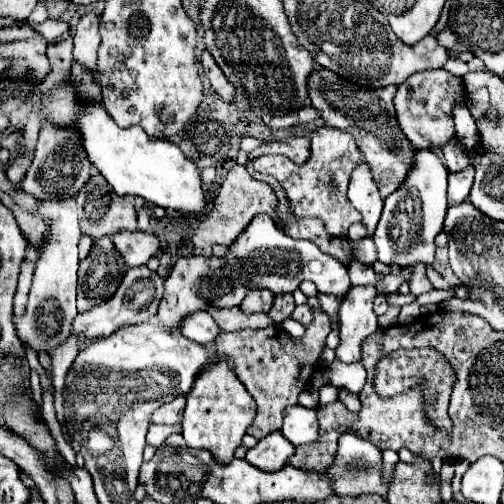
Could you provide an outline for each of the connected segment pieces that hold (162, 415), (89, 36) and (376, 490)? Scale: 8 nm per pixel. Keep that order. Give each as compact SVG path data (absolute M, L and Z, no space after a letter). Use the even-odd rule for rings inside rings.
M176 396L174 400L162 404L152 414L152 424L180 424L182 422L182 410L186 406L186 396Z
M88 12L80 18L76 32L74 32L74 60L82 64L86 70L96 74L96 50L100 46L98 34L100 18L94 12Z
M346 432L338 438L338 450L334 454L334 462L326 468L326 476L332 484L334 496L344 498L360 498L360 496L386 496L388 486L382 480L382 450L378 450L370 440L360 438L358 434Z

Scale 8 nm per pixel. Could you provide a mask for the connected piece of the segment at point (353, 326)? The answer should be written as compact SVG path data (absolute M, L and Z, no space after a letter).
M352 286L340 306L340 344L336 358L340 362L360 362L362 342L378 330L378 318L372 310L376 296L374 286Z

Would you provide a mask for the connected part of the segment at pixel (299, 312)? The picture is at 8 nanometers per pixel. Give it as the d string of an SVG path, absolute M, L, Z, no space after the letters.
M296 306L292 312L292 318L298 320L300 324L308 326L308 324L312 324L312 308L310 306Z

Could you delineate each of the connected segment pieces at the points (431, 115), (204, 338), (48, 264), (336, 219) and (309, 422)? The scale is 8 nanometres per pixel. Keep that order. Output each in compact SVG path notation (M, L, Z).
M424 70L412 74L402 86L398 86L394 106L398 114L398 124L406 138L416 148L444 148L454 136L454 106L466 102L466 90L462 78L446 72L446 70Z
M198 312L194 314L194 318L186 318L186 326L182 326L182 336L208 346L216 340L216 336L220 334L220 326L214 322L214 318L208 312Z
M42 200L38 212L50 222L50 240L42 244L42 254L36 262L34 282L28 296L28 306L22 316L14 316L14 326L18 338L24 346L32 348L36 354L54 350L68 336L72 336L72 322L78 314L76 310L76 282L78 282L78 244L82 237L78 226L76 202L48 202Z
M316 128L312 132L310 160L304 166L297 166L286 156L261 155L254 160L254 170L262 174L270 174L280 182L288 198L290 214L294 218L300 220L300 218L316 216L326 224L332 236L342 236L348 232L352 224L362 222L360 212L350 204L346 196L350 174L354 166L358 166L360 158L362 152L358 150L358 146L354 146L354 138L350 138L350 134L334 128Z
M288 406L284 410L284 424L282 424L282 436L294 444L312 444L318 440L318 420L316 410L304 408L304 406Z

